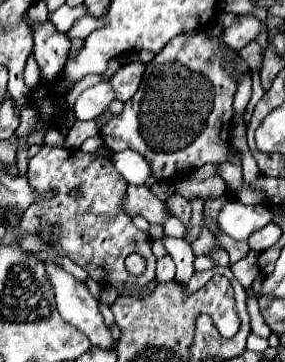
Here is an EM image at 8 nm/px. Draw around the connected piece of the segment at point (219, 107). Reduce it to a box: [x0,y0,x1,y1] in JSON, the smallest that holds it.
[101,31,247,181]

